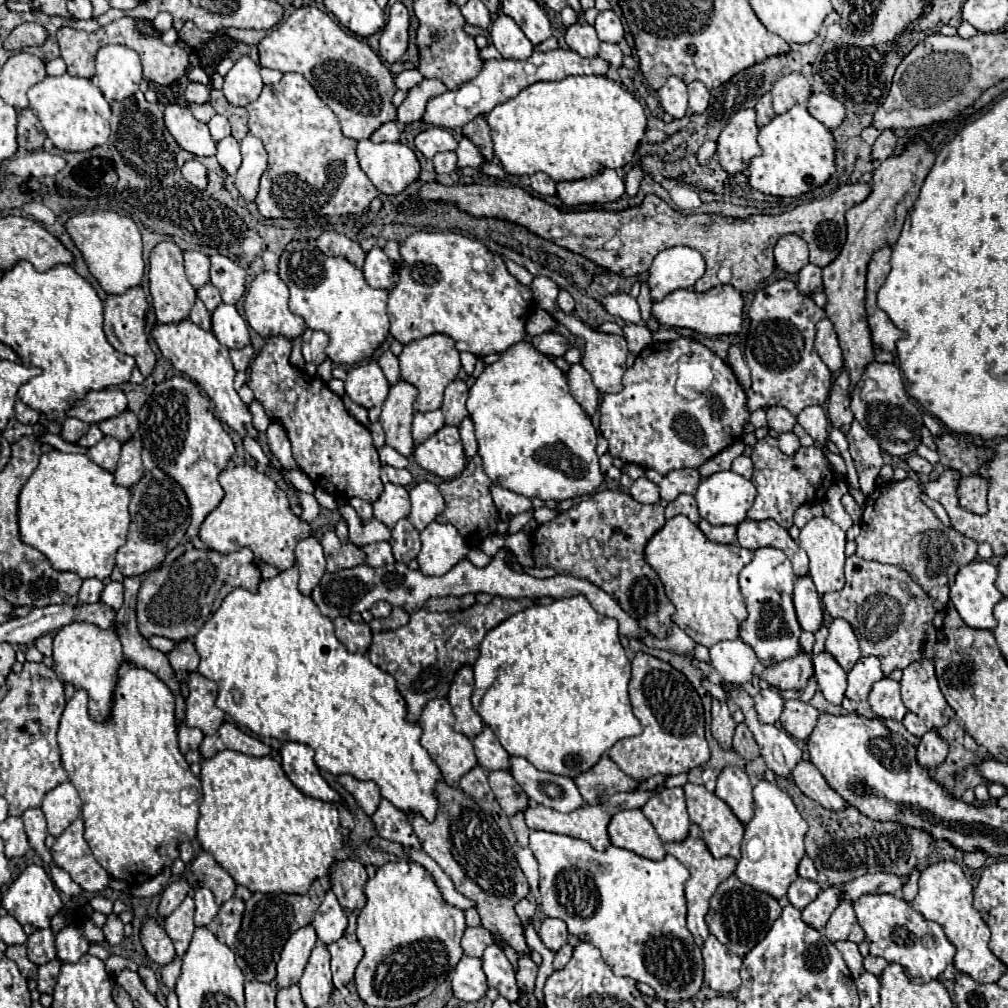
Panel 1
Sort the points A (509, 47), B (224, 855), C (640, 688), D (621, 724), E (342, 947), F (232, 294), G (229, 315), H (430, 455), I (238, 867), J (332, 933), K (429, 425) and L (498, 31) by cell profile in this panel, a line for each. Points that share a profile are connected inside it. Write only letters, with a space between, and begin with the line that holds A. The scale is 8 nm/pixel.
A L
B I
C
D
E
F
G
H
J
K

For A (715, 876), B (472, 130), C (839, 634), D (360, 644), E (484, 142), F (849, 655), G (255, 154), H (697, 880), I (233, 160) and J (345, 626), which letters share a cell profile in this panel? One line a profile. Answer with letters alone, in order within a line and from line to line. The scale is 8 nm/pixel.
A H
B E
C F
D J
G
I

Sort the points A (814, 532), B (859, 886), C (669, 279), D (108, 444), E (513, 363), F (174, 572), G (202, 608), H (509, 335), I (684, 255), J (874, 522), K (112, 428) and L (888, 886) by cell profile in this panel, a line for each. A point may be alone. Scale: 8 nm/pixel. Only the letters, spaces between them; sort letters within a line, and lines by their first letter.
A
B L
C I
D
E
F G
H
J
K

